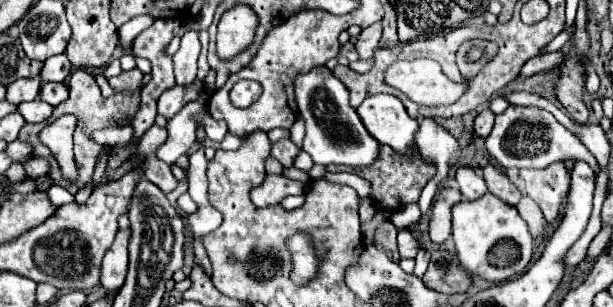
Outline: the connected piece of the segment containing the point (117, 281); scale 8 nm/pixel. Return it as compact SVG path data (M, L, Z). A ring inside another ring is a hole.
M130 228L118 230L114 244L104 254L100 266L100 284L104 288L114 288L114 290L122 288L128 268L128 240L130 240Z

